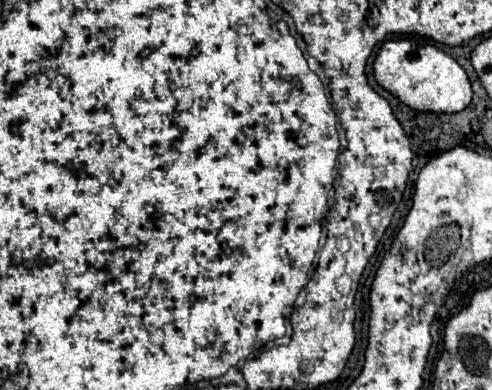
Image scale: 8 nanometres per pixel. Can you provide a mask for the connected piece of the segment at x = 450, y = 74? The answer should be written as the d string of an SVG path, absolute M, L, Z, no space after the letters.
M388 40L382 44L376 62L374 62L374 78L376 82L394 94L400 102L418 112L460 112L472 102L472 86L464 72L464 68L446 52L438 50L432 44L416 44L412 40Z

